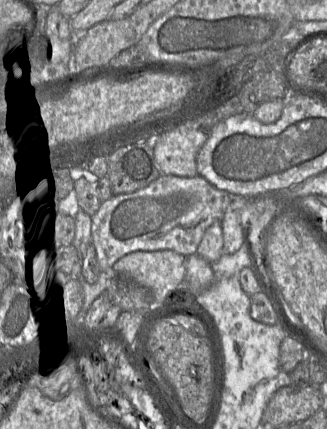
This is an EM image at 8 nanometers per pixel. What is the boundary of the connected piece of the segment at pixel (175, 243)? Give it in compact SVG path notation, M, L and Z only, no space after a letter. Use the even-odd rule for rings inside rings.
M160 175L140 190L111 197L101 203L91 220L92 244L100 271L111 272L116 261L133 252L171 250L184 257L196 254L205 230L221 221L231 201L232 196L229 193L217 189L199 175L191 178Z

